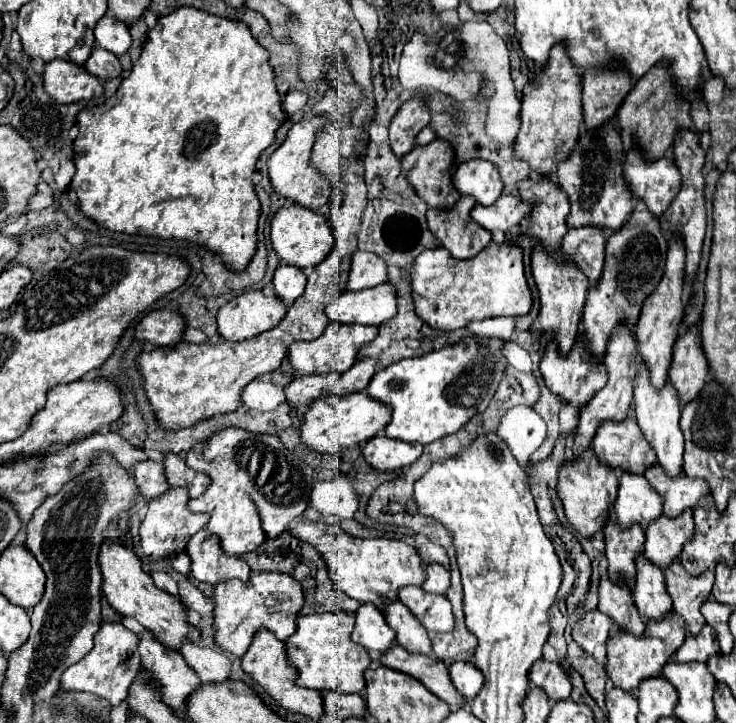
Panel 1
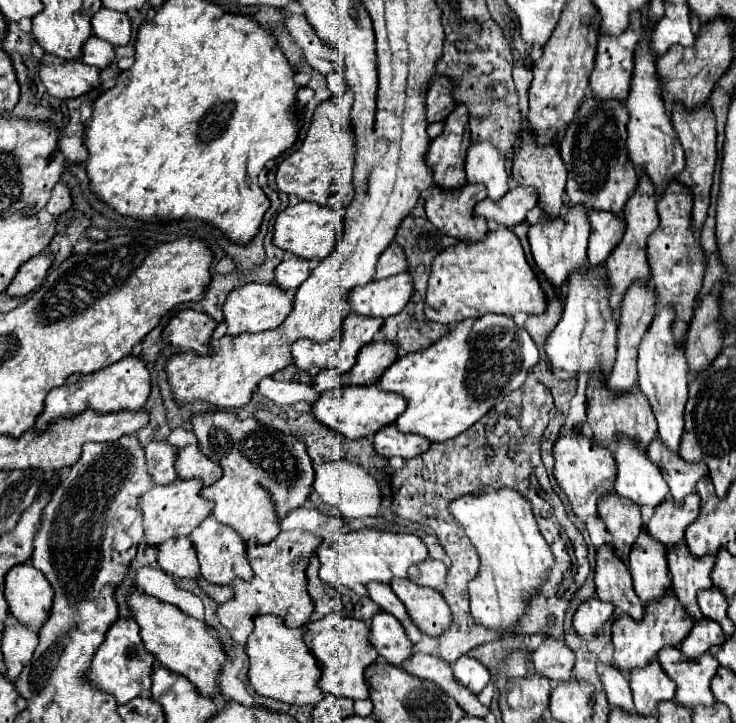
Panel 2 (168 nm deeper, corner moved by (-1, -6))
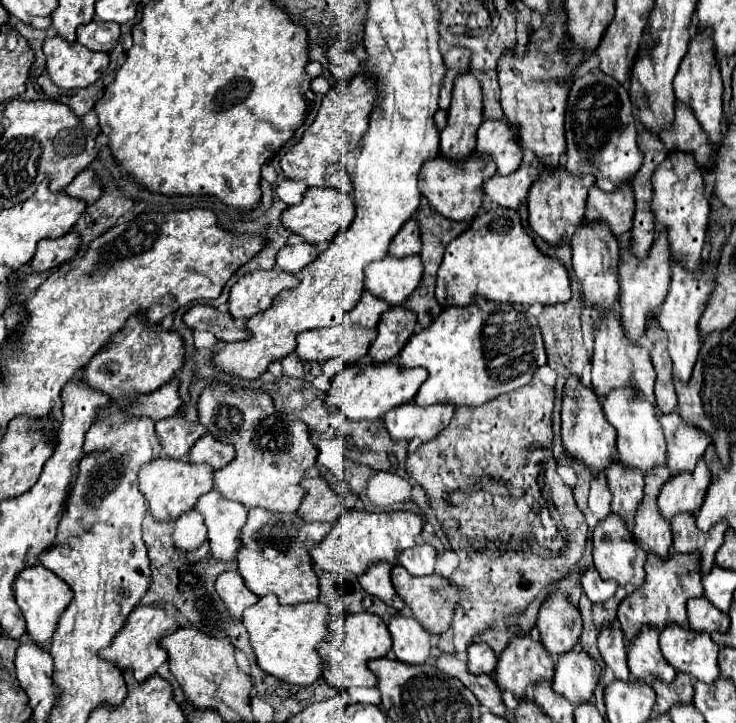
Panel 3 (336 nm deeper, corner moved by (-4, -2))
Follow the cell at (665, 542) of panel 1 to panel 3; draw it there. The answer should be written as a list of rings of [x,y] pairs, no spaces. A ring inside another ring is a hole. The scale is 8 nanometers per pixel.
[[[704,459],[698,461],[692,473],[680,473],[670,477],[658,495],[660,515],[666,521],[672,521],[678,513],[698,513],[708,483],[710,483],[710,471]]]

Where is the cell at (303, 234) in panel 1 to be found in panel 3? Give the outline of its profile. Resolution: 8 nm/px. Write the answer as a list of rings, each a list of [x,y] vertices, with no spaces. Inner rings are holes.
[[[310,187],[300,203],[288,207],[282,213],[282,225],[288,231],[300,235],[310,245],[324,245],[330,243],[338,235],[338,231],[348,227],[352,223],[352,217],[354,217],[354,201],[348,195],[342,195],[332,187],[330,189]]]

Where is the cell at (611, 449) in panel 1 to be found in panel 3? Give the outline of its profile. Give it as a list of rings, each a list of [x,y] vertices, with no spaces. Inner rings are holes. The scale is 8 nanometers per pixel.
[[[612,313],[604,315],[604,319],[598,325],[598,333],[596,333],[596,341],[594,341],[594,355],[592,355],[592,387],[594,387],[596,395],[606,397],[612,389],[632,387],[642,399],[656,405],[654,403],[656,401],[654,381],[656,381],[656,371],[652,367],[650,353],[644,347],[634,345],[626,339],[624,329],[622,329],[620,321],[616,319],[616,315],[612,315]]]

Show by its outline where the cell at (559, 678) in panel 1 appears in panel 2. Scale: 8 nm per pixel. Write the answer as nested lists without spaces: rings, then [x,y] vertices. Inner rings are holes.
[[[545,637],[533,651],[533,661],[537,673],[553,681],[569,681],[575,665],[575,653],[565,645],[565,641]]]

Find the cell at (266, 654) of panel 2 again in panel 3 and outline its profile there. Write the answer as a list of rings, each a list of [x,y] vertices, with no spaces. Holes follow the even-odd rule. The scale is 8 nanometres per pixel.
[[[266,595],[256,605],[248,607],[242,619],[246,631],[250,633],[250,645],[258,667],[280,681],[302,687],[308,687],[320,679],[320,657],[316,645],[324,639],[328,621],[328,609],[318,601],[290,607],[280,605],[274,595]]]

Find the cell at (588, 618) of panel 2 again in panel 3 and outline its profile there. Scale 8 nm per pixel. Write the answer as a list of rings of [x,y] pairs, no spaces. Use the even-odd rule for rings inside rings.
[[[588,569],[582,575],[582,587],[584,587],[584,593],[588,595],[588,599],[592,603],[604,603],[604,601],[608,601],[616,593],[618,585],[612,583],[612,581],[600,579],[596,569]]]

